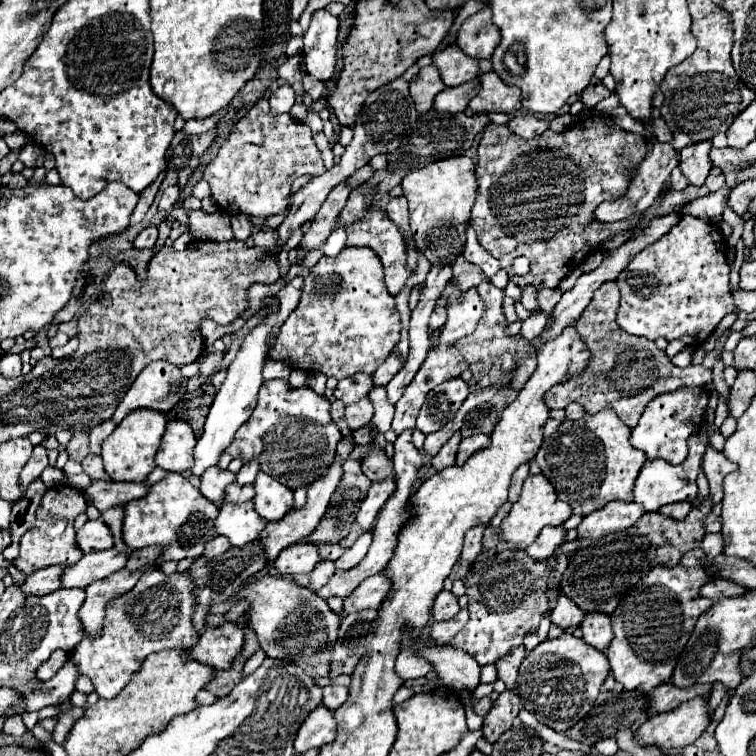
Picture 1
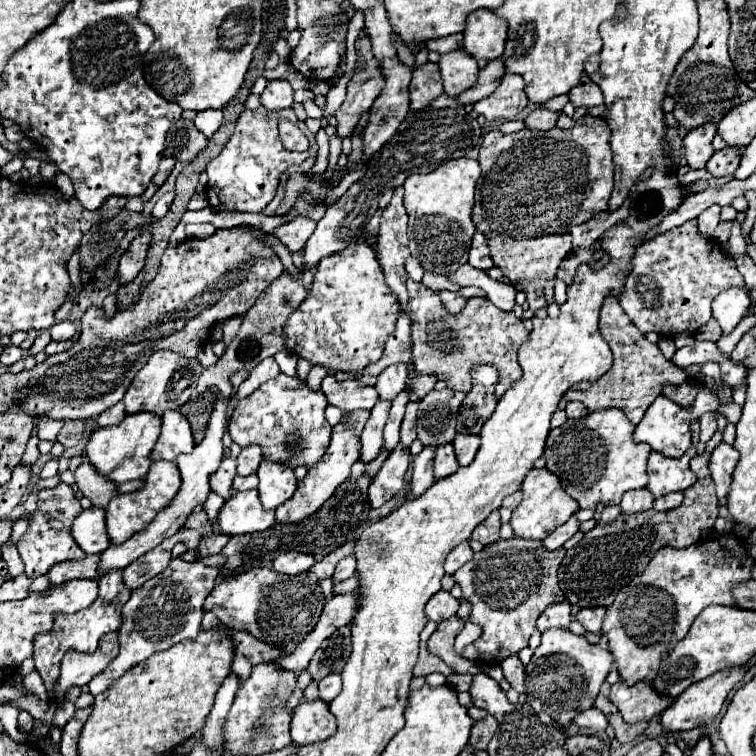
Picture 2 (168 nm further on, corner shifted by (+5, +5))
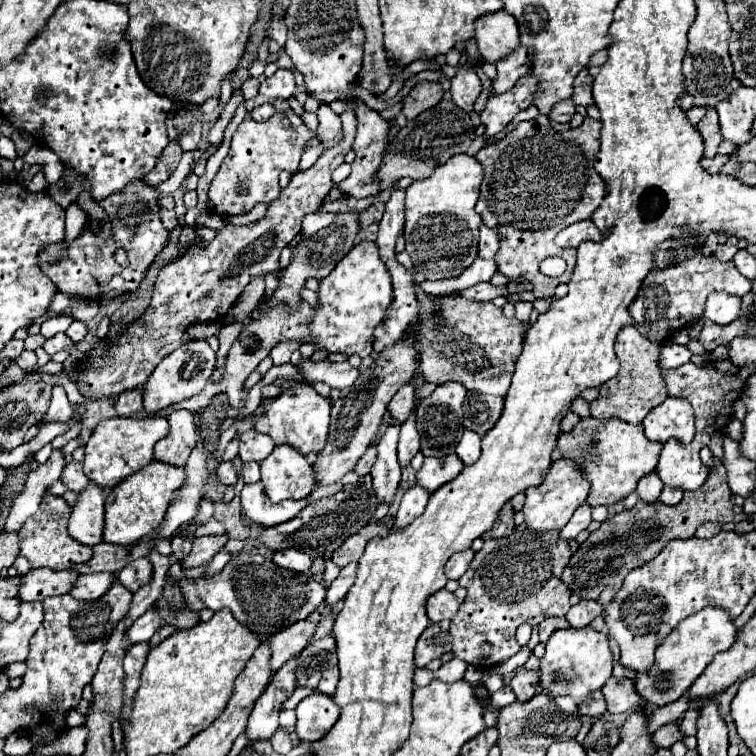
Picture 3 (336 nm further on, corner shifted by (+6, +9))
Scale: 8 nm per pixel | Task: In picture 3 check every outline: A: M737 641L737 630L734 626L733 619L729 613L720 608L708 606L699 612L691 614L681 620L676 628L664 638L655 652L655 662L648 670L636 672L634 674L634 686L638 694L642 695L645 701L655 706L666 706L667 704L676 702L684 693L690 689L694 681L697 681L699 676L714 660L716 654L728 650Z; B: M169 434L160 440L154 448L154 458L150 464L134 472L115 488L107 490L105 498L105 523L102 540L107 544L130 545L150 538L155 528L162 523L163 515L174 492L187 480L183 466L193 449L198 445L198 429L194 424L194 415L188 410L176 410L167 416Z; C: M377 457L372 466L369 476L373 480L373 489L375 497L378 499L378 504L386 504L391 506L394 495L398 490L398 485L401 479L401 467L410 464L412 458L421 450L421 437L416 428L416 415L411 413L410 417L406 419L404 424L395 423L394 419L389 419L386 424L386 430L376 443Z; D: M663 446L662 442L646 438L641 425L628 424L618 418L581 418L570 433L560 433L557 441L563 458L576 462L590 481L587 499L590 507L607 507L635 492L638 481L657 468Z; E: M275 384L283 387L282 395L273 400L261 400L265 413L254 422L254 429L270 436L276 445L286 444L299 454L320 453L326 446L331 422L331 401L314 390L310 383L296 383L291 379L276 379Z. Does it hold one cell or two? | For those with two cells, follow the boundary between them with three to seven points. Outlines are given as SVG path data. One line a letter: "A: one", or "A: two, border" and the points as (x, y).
A: one
B: two, border (155, 459), (169, 463), (182, 467)
C: two, border (401, 425), (396, 442), (396, 456), (400, 467)
D: one
E: one

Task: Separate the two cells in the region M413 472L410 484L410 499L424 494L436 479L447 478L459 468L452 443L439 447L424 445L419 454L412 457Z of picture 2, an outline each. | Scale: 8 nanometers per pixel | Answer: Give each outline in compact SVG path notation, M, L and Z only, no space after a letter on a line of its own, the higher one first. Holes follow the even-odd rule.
M447 443L436 447L433 463L436 479L447 478L447 476L455 473L460 464L456 460L453 444Z
M424 445L419 454L412 457L413 472L410 484L410 499L424 494L425 490L435 482L434 477L434 463L436 447L434 445Z

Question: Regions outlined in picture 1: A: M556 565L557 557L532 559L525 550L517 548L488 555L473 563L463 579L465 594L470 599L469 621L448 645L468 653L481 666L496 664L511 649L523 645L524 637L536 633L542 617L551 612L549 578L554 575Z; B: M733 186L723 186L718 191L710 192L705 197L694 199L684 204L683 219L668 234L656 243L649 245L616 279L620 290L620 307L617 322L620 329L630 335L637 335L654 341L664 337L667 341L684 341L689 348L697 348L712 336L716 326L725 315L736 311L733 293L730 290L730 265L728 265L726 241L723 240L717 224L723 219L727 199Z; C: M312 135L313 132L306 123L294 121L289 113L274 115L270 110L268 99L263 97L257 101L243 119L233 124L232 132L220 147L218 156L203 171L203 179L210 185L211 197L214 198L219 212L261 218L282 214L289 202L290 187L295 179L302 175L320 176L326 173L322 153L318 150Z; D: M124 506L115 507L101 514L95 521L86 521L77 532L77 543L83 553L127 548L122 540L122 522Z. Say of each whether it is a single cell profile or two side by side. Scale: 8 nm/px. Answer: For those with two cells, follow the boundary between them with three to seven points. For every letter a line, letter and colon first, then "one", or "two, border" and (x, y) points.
A: one
B: two, border (683, 214), (696, 216), (705, 222), (716, 224)
C: one
D: two, border (101, 518), (112, 533), (115, 547)

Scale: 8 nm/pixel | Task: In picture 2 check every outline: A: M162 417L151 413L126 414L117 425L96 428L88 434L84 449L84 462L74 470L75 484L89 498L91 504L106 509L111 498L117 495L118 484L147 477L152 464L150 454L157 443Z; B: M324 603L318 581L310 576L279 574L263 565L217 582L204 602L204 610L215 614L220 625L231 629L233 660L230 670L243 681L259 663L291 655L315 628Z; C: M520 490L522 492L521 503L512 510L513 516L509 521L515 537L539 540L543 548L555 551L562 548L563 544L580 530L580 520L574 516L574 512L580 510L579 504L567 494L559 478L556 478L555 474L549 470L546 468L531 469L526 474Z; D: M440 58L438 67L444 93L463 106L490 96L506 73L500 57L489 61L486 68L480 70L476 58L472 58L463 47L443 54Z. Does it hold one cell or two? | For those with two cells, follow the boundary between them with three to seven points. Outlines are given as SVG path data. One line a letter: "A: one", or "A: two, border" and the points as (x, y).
A: two, border (85, 457), (95, 468), (117, 484)
B: two, border (231, 629), (246, 630), (259, 639), (275, 646), (282, 654)
C: two, border (573, 515), (556, 526), (539, 540)
D: two, border (479, 69), (474, 84), (454, 97)

